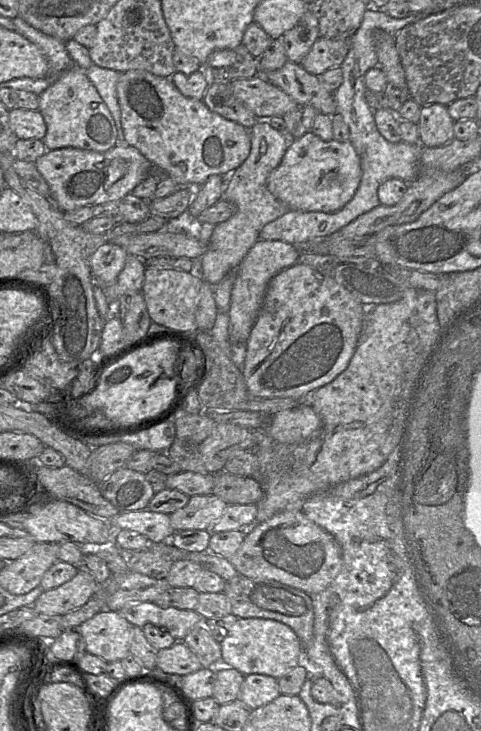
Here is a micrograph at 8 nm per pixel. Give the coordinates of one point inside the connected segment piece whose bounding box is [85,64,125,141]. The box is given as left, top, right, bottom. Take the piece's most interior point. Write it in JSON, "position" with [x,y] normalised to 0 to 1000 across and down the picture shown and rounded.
{"position":[218,109]}

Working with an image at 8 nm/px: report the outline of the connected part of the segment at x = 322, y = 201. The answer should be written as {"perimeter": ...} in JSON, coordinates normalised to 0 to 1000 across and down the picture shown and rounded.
{"perimeter":[[[647,179],[609,190],[599,183],[601,201],[582,224],[565,233],[555,246],[557,260],[603,287],[694,290],[709,286],[736,268],[751,246],[748,216],[728,193],[672,193]]]}

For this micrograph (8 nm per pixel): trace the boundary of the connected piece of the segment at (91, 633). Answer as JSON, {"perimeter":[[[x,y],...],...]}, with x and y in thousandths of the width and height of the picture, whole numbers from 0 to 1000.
{"perimeter":[[[216,833],[160,862],[177,877],[179,893],[229,907],[252,904],[270,895],[274,856],[243,836]]]}

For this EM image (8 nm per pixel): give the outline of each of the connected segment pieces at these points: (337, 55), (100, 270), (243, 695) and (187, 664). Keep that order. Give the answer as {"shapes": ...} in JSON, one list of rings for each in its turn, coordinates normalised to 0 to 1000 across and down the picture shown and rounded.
{"shapes":[[[[661,51],[624,89],[640,100],[667,103],[686,93],[707,92],[728,66],[728,53]]],[[[210,335],[187,353],[187,369],[198,389],[233,390],[258,367],[268,347],[247,335]]],[[[520,922],[507,926],[495,956],[522,970],[553,964],[582,951],[578,930],[547,922]]],[[[366,877],[356,885],[328,889],[326,915],[374,925],[422,914],[412,897],[380,877]]]]}

